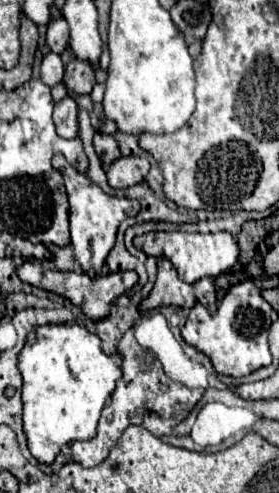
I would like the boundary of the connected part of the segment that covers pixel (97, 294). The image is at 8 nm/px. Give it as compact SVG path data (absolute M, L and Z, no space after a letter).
M133 270L107 274L107 276L97 276L97 278L89 278L87 274L77 274L77 272L45 272L45 276L43 276L43 288L45 290L51 290L51 292L55 292L59 296L69 298L91 320L103 320L103 316L107 316L107 312L111 312L113 302L123 292L130 290L137 282L138 275Z

